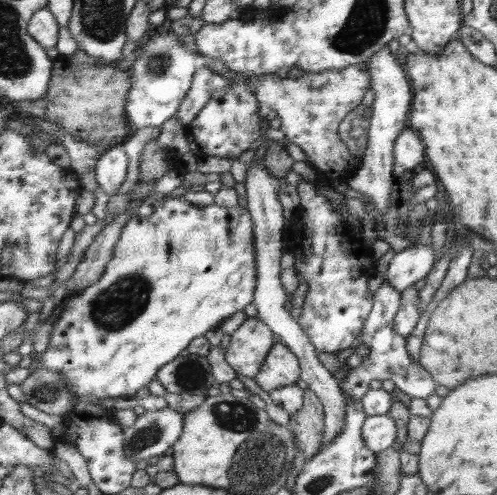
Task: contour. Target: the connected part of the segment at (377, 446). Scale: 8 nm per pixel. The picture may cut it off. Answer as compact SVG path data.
M387 415L372 416L364 420L363 438L364 444L375 453L395 446L398 438L395 420Z

